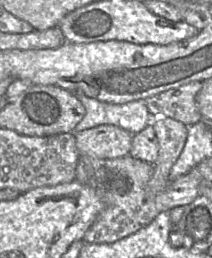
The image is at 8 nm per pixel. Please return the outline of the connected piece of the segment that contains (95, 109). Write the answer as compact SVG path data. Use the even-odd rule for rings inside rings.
M76 94L75 96L84 105L86 112L82 120L75 126L74 133L99 125L110 124L134 135L153 121L145 100L131 101L125 104L111 104L83 94Z

